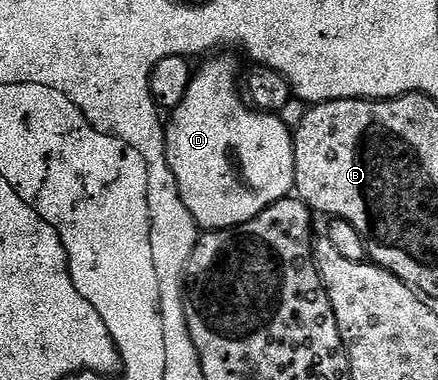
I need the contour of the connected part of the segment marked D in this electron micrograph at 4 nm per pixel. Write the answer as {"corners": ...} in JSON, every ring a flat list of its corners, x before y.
{"corners":[[209,61,202,69,198,68,194,72,193,81,187,87,187,95,183,95,183,103,179,103,179,107,175,107,171,111,173,122,168,122,165,125,165,154,167,155,167,163,175,175,177,186,181,188,181,195,187,203,187,211,191,211,191,215,202,230,236,230,238,227,254,221,267,207,271,207,277,201,281,201,284,197,290,196,295,189,295,147,293,146,293,133,291,129,281,121,278,114,262,113,245,103,237,105,237,97,239,101,239,85,238,82,237,85,233,82,232,71,225,65,216,65,215,62]]}

